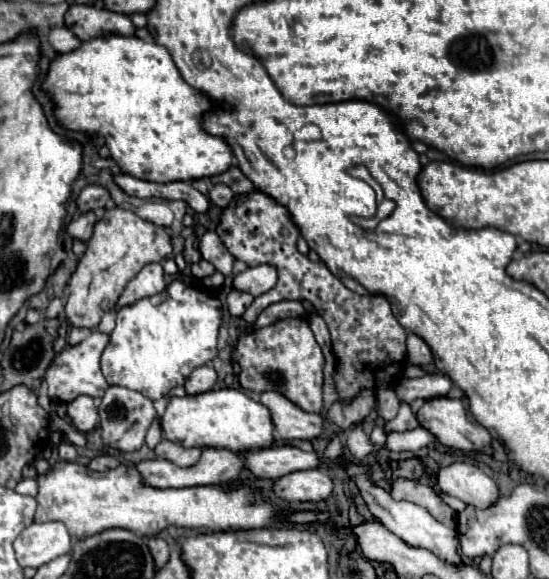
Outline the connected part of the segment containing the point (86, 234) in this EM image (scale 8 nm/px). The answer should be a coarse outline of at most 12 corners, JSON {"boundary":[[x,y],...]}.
{"boundary":[[81,213],[67,225],[75,239],[89,241],[97,215]]}

